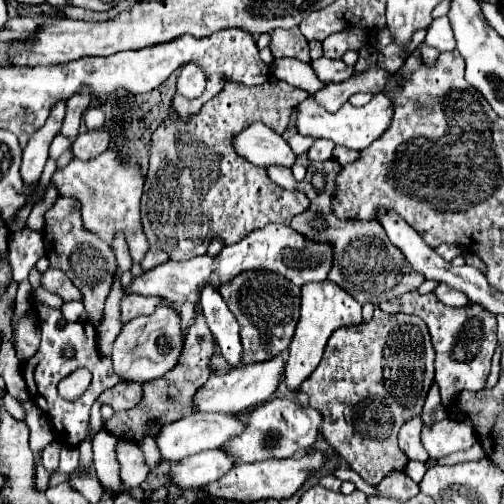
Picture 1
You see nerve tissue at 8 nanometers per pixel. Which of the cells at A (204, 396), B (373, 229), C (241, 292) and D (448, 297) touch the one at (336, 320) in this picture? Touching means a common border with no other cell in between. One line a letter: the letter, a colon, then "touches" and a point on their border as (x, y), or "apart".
A: touches (284, 369)
B: touches (345, 291)
C: touches (298, 320)
D: apart

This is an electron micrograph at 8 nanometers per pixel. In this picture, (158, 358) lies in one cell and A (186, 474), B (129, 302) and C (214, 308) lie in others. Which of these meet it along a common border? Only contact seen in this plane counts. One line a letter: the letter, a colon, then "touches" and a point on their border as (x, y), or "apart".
A: apart
B: touches (153, 311)
C: apart

